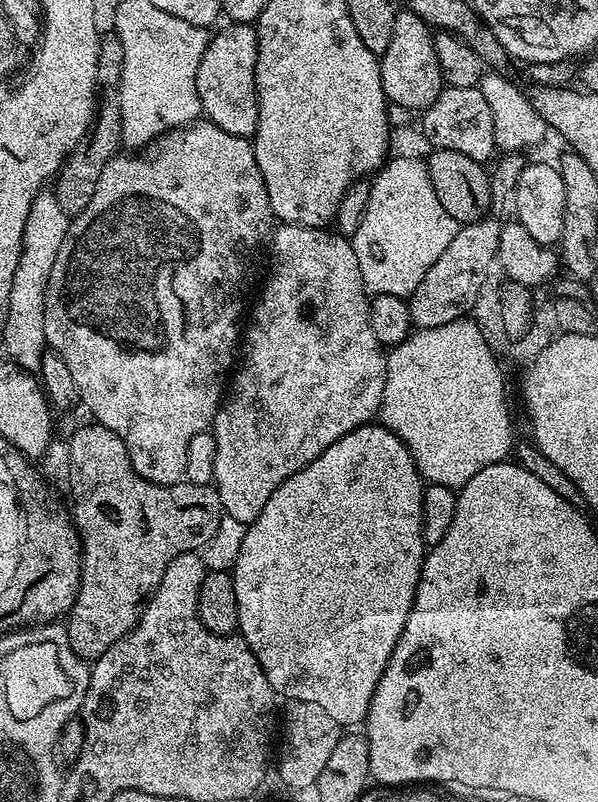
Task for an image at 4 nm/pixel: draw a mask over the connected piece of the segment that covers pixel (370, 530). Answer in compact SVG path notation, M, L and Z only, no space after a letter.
M369 422L356 428L350 434L338 438L314 462L310 462L298 474L286 478L274 494L262 506L262 514L253 524L247 525L242 550L236 559L236 567L230 575L234 582L234 594L238 598L239 635L248 643L248 649L258 658L270 686L277 697L285 701L301 700L314 703L326 710L330 718L341 726L363 725L368 719L368 707L374 698L374 690L394 654L394 646L406 626L406 618L416 597L420 571L424 565L426 545L424 542L424 489L425 481L420 479L410 450L389 428L379 422Z

